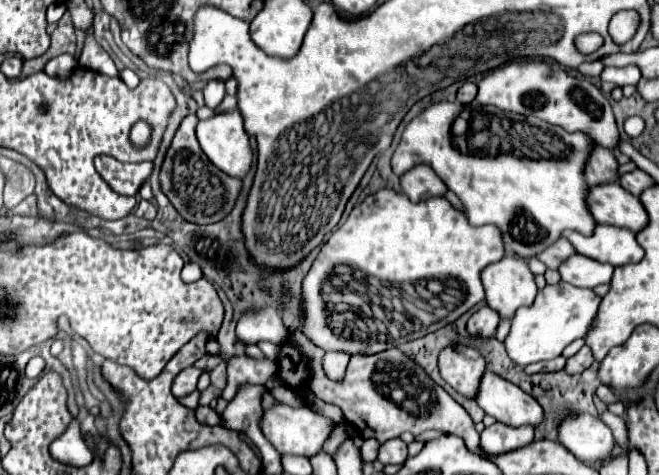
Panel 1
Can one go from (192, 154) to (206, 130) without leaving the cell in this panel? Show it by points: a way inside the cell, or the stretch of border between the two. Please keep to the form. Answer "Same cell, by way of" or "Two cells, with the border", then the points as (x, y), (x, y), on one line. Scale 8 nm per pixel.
Two cells, with the border (199, 120), (195, 128), (195, 134), (201, 145), (201, 150), (219, 170), (222, 170), (229, 176), (242, 179)

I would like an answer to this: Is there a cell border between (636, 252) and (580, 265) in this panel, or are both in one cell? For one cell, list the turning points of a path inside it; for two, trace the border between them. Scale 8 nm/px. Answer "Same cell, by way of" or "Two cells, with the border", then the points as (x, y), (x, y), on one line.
Two cells, with the border (576, 253), (582, 254), (583, 256), (587, 256), (587, 258), (592, 258), (593, 260), (598, 260), (599, 262), (612, 264), (614, 267)

